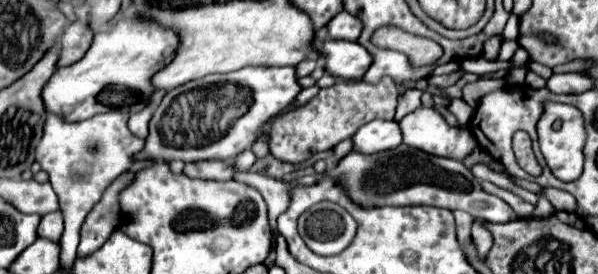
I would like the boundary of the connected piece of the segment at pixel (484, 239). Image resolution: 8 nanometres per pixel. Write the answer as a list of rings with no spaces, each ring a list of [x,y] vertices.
[[[482,219],[474,221],[474,225],[472,225],[472,241],[474,241],[476,249],[478,249],[478,255],[486,257],[492,243],[494,243],[492,233],[486,229],[486,221],[482,221]]]

